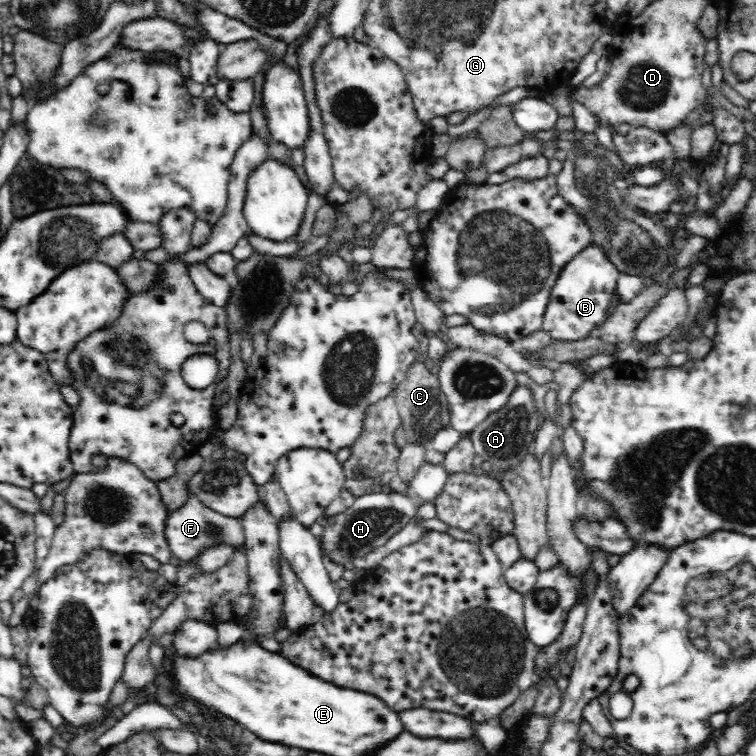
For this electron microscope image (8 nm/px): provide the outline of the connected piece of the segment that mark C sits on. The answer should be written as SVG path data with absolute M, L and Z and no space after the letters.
M413 362L407 370L406 378L396 388L394 393L396 406L399 410L401 425L405 430L408 443L418 443L429 446L431 438L443 428L450 425L450 409L446 395L440 389L437 374L432 374L424 363Z

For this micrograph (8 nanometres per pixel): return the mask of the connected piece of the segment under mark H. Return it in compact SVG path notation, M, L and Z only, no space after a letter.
M386 490L371 491L354 499L352 506L340 514L323 515L316 520L322 550L332 563L353 569L353 558L368 554L373 548L384 546L396 532L400 532L412 518L419 517L418 508L423 502L418 495L388 493Z

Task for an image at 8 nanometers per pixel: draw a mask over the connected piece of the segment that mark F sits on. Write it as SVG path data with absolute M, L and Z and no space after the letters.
M191 492L184 506L171 511L166 518L164 535L172 551L172 556L176 556L181 561L189 562L196 556L201 555L206 549L216 546L216 544L227 544L228 546L243 546L245 542L244 529L241 518L227 517L200 502Z

